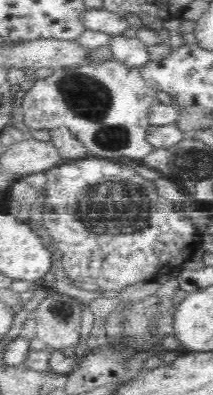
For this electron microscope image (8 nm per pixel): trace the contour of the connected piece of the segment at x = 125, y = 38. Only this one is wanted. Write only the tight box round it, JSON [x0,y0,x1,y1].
[106,32,148,68]

